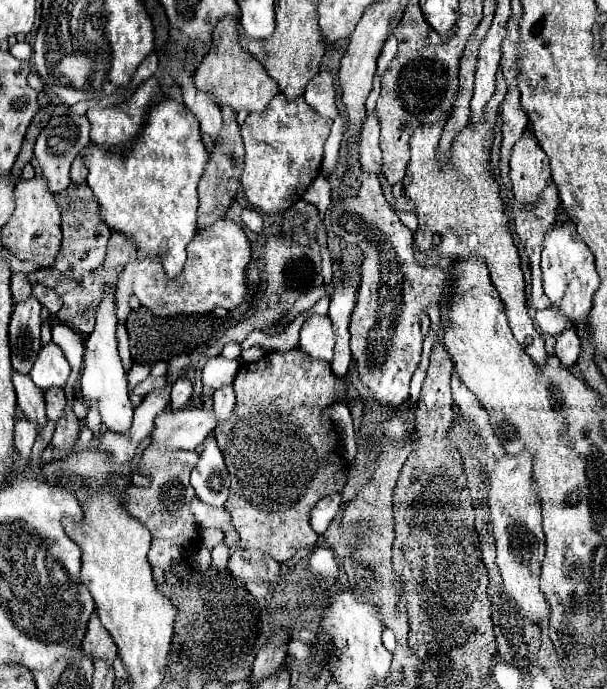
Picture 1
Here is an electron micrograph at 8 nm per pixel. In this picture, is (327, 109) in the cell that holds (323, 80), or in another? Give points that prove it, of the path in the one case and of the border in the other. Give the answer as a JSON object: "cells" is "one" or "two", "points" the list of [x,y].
{"cells":"one","points":[[328,95]]}

